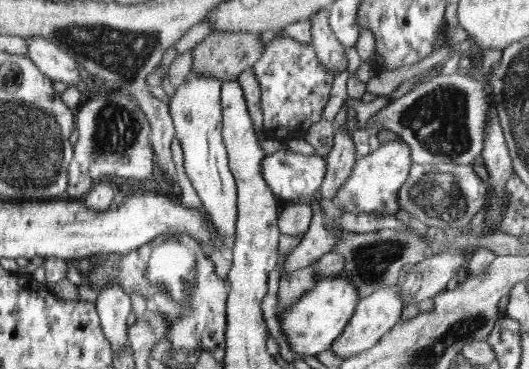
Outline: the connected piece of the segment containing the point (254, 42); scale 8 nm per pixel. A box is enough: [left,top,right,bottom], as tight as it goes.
[191,32,265,84]

